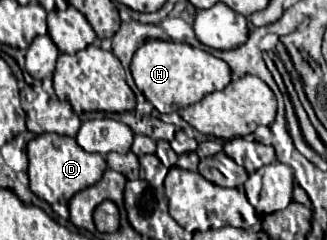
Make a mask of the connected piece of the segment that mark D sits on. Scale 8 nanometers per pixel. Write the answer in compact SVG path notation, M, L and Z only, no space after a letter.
M42 133L28 143L28 179L30 191L54 205L58 201L70 201L70 197L94 183L98 183L106 171L106 159L100 153L84 151L76 139L54 133Z

